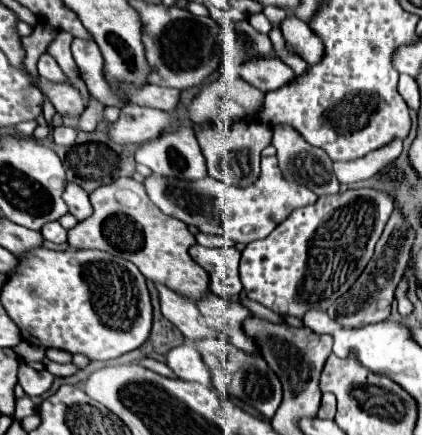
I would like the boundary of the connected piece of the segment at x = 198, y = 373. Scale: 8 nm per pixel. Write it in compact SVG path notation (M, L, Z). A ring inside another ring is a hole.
M181 344L173 350L169 350L167 354L167 366L181 378L181 380L191 380L191 382L199 382L205 384L209 388L213 388L213 380L211 380L211 372L205 366L201 354L195 350L195 346L191 344Z

